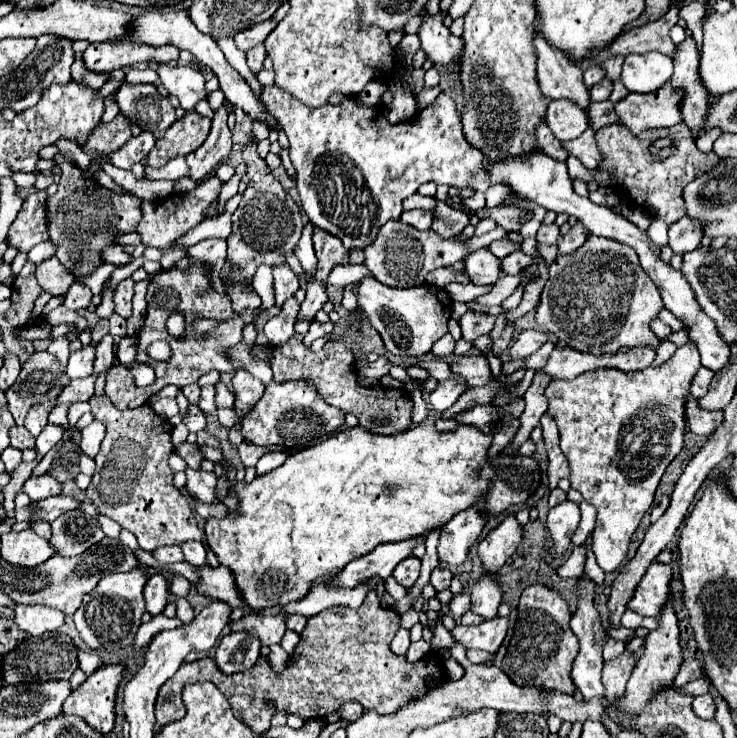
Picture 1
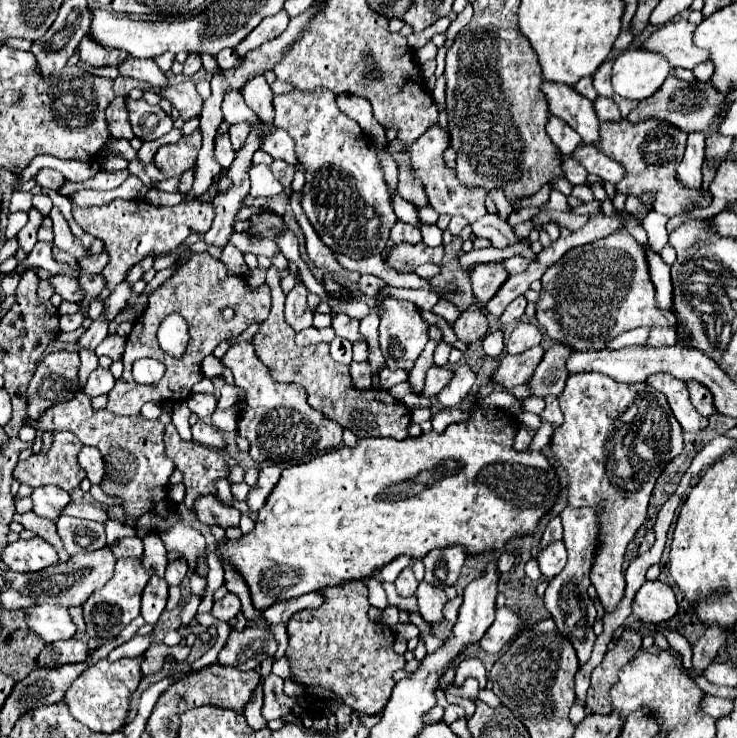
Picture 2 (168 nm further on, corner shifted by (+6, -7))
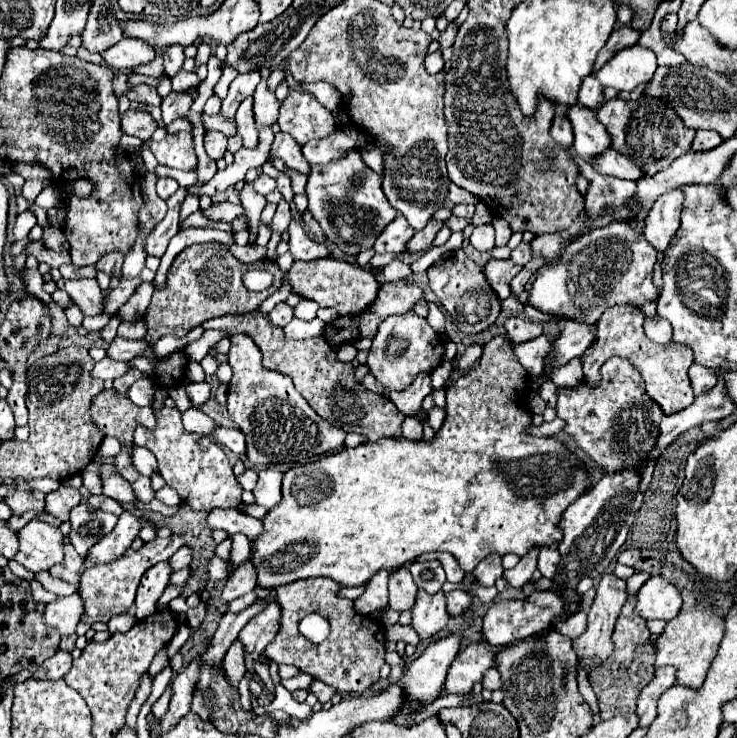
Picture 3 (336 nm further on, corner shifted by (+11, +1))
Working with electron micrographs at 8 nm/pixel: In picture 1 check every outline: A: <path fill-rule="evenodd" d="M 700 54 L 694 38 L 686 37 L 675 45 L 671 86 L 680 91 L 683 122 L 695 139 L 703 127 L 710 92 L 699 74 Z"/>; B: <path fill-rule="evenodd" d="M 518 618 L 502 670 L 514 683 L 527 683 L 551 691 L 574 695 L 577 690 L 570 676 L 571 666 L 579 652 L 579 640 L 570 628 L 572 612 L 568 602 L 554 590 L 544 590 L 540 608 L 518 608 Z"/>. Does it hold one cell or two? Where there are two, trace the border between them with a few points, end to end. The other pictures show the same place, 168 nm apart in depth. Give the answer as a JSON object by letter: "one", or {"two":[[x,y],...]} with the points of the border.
{"A":"one","B":"one"}

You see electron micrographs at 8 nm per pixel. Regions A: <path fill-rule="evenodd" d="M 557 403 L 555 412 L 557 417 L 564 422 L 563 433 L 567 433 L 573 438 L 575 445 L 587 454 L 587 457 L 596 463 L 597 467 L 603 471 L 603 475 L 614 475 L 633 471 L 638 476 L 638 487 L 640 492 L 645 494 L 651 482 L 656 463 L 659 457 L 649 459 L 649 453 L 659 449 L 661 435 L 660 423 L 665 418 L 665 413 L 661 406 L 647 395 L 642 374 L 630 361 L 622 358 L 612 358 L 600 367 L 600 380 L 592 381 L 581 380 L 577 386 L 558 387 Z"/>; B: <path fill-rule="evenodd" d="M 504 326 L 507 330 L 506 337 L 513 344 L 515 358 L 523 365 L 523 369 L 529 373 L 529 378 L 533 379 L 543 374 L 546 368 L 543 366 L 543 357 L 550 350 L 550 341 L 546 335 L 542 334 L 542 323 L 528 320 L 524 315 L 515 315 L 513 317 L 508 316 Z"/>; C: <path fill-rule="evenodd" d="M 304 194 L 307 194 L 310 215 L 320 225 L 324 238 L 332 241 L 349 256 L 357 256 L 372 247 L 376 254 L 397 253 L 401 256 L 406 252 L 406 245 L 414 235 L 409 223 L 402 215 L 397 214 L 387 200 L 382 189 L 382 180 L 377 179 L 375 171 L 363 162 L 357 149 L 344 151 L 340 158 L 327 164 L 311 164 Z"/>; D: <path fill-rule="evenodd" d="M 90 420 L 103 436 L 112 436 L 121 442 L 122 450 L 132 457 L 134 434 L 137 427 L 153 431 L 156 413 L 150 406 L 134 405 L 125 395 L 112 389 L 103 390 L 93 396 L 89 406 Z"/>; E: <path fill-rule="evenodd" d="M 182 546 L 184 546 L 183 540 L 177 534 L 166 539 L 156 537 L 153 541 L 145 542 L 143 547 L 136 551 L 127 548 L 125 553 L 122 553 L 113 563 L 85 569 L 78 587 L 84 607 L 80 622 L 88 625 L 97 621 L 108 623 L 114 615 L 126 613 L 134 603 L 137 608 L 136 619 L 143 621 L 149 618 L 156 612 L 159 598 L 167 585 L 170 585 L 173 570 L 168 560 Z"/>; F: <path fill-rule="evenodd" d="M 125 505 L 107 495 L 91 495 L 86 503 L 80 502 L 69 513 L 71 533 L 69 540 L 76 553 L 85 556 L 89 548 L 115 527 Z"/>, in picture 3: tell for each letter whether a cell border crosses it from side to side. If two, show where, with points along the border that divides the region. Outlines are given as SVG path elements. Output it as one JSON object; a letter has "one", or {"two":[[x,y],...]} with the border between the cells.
{"A":"one","B":{"two":[[542,334],[527,340],[513,345]]},"C":{"two":[[397,214],[376,237],[372,244],[373,246]]},"D":"one","E":{"two":[[167,561],[163,560],[153,564],[142,575],[135,592],[135,602]]},"F":{"two":[[86,503],[91,509],[108,511],[117,518]]}}

